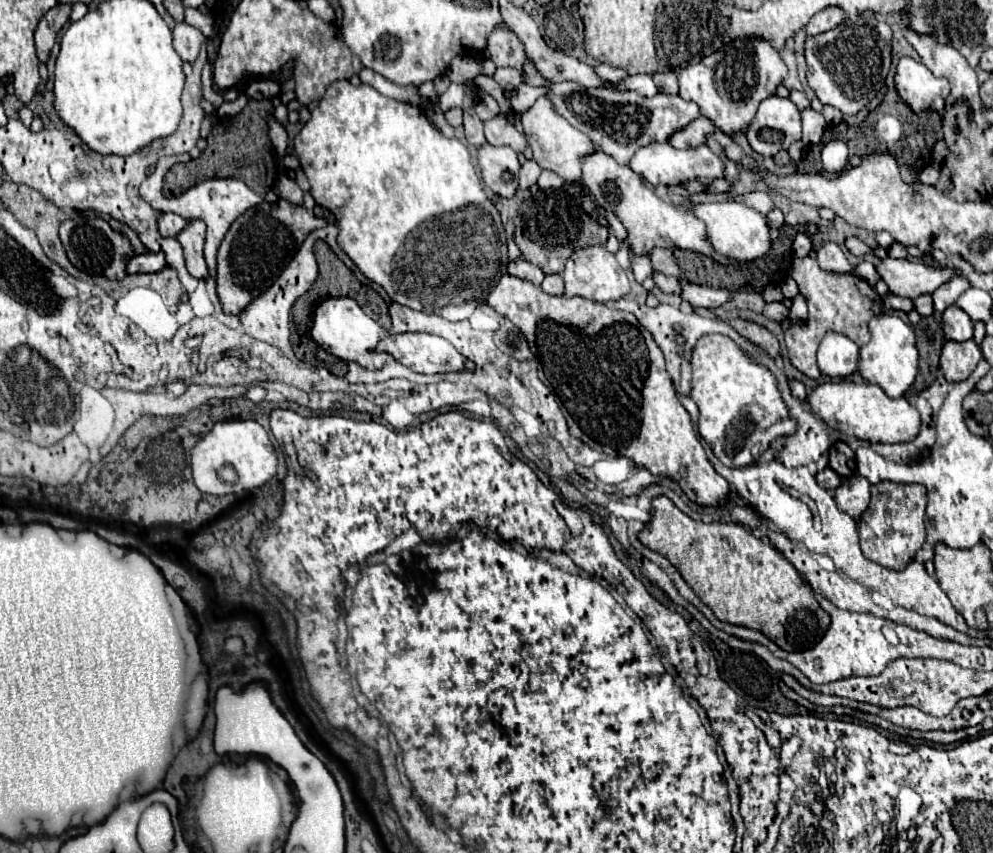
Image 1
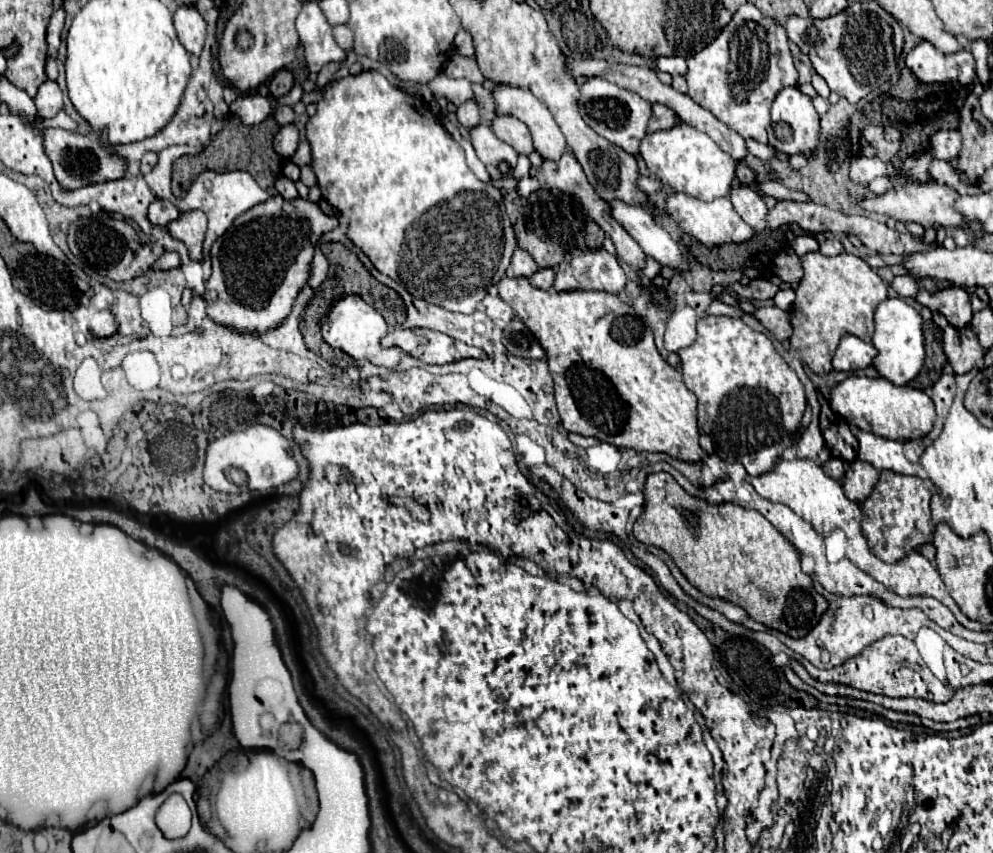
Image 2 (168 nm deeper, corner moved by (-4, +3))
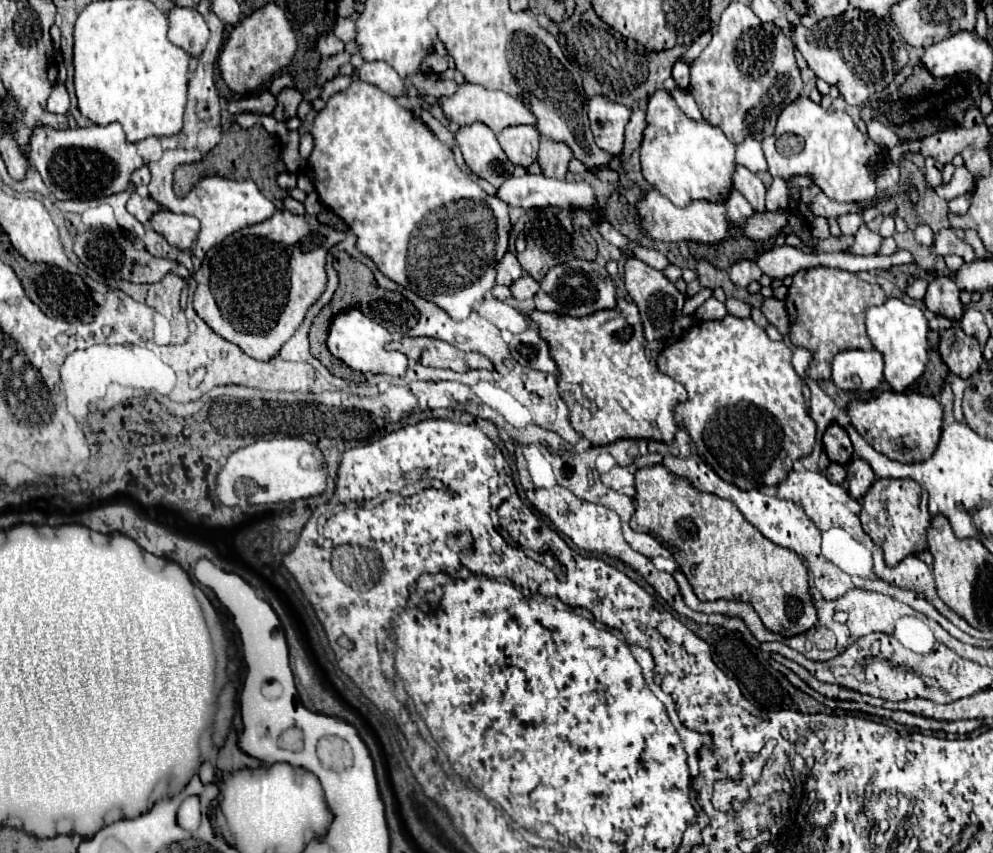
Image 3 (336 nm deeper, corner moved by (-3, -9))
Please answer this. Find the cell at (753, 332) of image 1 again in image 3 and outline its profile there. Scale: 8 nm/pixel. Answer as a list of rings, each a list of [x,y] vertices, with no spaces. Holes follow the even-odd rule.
[[[764,298],[764,304],[762,304],[762,314],[768,318],[768,322],[772,326],[776,326],[776,330],[786,336],[788,334],[788,314],[786,314],[786,308],[784,308],[784,302],[776,300],[776,298]]]

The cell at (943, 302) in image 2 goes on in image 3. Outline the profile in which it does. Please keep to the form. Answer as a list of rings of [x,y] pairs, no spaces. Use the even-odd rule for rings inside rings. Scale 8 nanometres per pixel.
[[[934,278],[928,284],[924,304],[934,314],[954,322],[958,322],[964,312],[964,306],[960,302],[960,290],[952,278]]]

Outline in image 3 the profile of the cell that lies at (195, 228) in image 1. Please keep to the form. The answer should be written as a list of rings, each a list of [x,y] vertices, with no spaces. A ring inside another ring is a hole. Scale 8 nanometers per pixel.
[[[160,210],[152,216],[150,226],[162,234],[170,246],[176,246],[178,250],[192,252],[192,246],[196,242],[196,234],[200,232],[200,222],[194,216],[186,214],[174,214],[168,210]]]

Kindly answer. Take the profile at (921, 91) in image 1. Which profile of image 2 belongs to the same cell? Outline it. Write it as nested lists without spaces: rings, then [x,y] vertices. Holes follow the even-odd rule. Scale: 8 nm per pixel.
[[[923,40],[907,54],[907,68],[921,78],[921,82],[949,82],[957,80],[961,84],[971,84],[975,74],[975,58],[967,48],[953,54],[937,50],[931,42]]]

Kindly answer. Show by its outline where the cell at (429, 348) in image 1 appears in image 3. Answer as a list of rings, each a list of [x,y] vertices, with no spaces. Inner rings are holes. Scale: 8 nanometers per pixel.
[[[402,338],[388,344],[388,350],[400,350],[408,358],[416,360],[422,366],[448,368],[454,372],[466,372],[472,368],[492,370],[492,362],[482,354],[460,352],[448,342],[434,338]]]

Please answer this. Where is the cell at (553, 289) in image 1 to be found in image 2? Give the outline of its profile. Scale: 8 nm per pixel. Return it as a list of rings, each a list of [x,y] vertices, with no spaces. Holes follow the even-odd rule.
[[[543,268],[543,270],[537,270],[537,272],[529,278],[529,282],[531,282],[535,288],[551,290],[551,286],[553,286],[553,278],[555,278],[553,270],[551,270],[551,268]]]

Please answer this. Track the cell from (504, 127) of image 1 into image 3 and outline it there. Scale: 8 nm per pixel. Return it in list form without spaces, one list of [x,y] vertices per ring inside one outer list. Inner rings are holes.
[[[510,126],[498,134],[498,142],[514,166],[530,166],[538,156],[540,134],[532,126]]]

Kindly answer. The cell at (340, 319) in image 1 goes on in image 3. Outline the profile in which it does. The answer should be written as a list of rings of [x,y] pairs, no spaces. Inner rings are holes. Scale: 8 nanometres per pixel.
[[[350,308],[346,312],[340,312],[332,326],[326,340],[326,346],[332,356],[342,360],[346,366],[358,372],[372,372],[372,374],[390,374],[390,376],[404,376],[408,358],[400,352],[388,352],[384,346],[392,340],[390,332],[376,324],[374,320],[366,318],[358,308]]]

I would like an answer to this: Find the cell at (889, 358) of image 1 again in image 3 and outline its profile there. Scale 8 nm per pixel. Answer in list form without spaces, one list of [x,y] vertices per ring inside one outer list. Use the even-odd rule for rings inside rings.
[[[898,298],[886,300],[882,306],[874,306],[866,314],[866,328],[872,340],[872,346],[884,358],[884,378],[896,392],[904,392],[926,368],[928,362],[928,322],[920,308],[908,306]]]

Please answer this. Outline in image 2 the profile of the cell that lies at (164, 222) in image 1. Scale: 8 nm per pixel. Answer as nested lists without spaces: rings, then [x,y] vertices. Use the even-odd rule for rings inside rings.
[[[153,200],[147,208],[147,216],[151,220],[151,224],[157,224],[157,226],[167,226],[171,220],[175,220],[179,216],[179,210],[169,202],[169,200]]]

